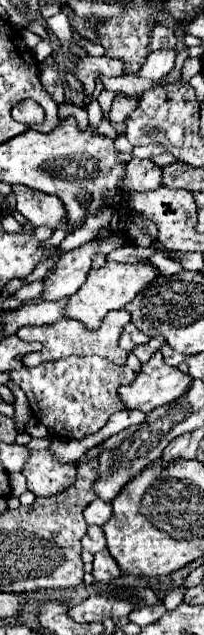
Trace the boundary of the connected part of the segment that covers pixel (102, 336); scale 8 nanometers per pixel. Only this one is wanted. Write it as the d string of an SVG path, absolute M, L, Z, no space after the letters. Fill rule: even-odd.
M112 310L102 326L98 330L88 330L82 322L78 320L72 320L72 318L62 318L58 324L44 324L44 326L24 326L20 328L16 334L26 340L26 342L40 342L42 344L42 350L36 352L36 354L28 354L24 356L24 364L26 366L36 366L36 364L42 364L42 362L54 362L54 360L62 360L62 358L68 358L68 356L102 356L118 366L124 366L126 364L126 352L118 346L118 340L122 336L122 330L124 326L130 322L130 314L126 310Z

